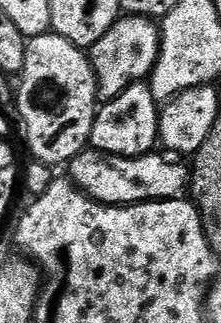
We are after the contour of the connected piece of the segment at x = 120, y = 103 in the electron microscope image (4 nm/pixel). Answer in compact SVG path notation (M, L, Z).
M148 84L129 85L113 101L106 101L97 110L97 118L93 120L89 145L96 152L108 155L113 159L122 157L142 157L145 153L154 152L159 141L159 103L153 97L152 88Z

